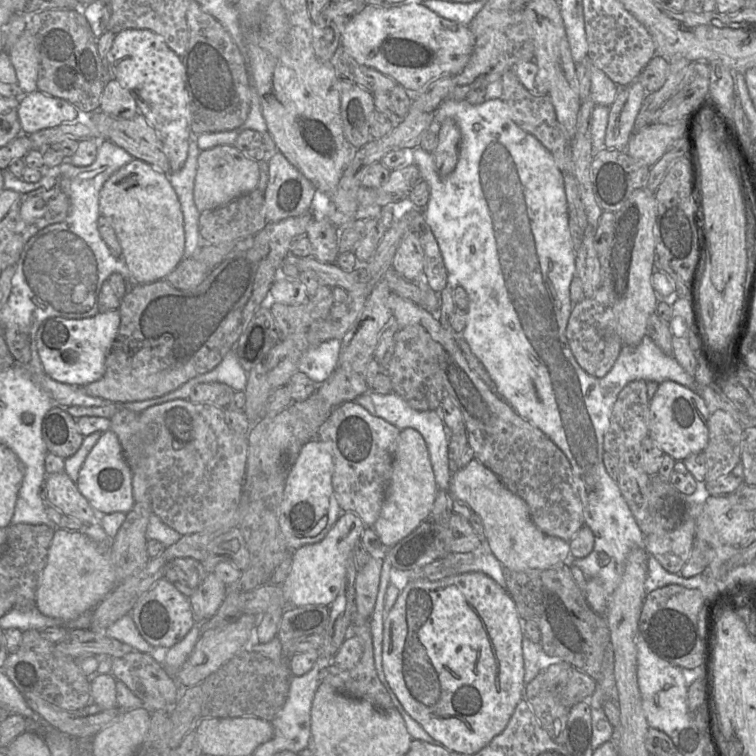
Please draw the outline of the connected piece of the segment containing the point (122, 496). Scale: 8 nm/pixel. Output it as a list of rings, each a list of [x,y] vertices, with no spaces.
[[[112,430],[102,432],[87,455],[79,471],[76,486],[99,515],[113,512],[127,514],[133,508],[136,502],[132,491],[132,471],[124,458],[118,437]]]

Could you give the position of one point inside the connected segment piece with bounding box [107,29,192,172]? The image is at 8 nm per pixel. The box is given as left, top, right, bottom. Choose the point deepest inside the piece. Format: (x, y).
(140, 60)

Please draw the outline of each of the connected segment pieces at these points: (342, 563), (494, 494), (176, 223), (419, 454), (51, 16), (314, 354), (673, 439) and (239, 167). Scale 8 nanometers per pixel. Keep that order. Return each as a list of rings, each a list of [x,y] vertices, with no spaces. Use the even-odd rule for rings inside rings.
[[[342,512],[337,522],[320,542],[292,551],[291,570],[282,584],[288,605],[330,606],[338,596],[347,572],[347,562],[367,526],[354,512]]]
[[[472,459],[465,467],[452,474],[448,491],[452,498],[465,502],[473,512],[481,516],[487,550],[495,555],[504,568],[514,571],[544,570],[568,562],[571,558],[569,541],[543,533],[532,521],[527,503],[506,488],[499,477],[479,460]]]
[[[134,158],[104,183],[100,191],[99,209],[117,235],[122,259],[130,270],[134,283],[165,280],[183,260],[183,213],[167,174]]]
[[[414,428],[400,430],[386,496],[372,527],[385,547],[394,546],[430,517],[438,489],[422,435]]]
[[[81,8],[52,9],[29,16],[31,32],[38,51],[37,90],[67,100],[82,115],[100,109],[103,81],[101,57],[97,50],[97,38]]]
[[[331,339],[309,348],[300,360],[299,370],[317,385],[324,383],[335,370],[341,342],[339,339]]]
[[[674,381],[659,384],[649,404],[648,433],[664,454],[682,461],[692,454],[702,452],[708,443],[708,407],[696,392]]]
[[[218,145],[201,150],[194,181],[194,201],[200,213],[223,206],[253,191],[259,180],[259,165],[234,145]]]

